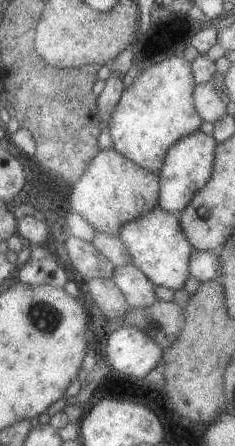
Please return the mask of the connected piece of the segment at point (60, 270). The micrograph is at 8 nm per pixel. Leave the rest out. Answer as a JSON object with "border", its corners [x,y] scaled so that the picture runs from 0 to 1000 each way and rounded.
{"border":[[[234,572],[179,583],[123,581],[85,601],[77,623],[123,641],[217,639],[268,646],[289,635],[289,614]]]}

